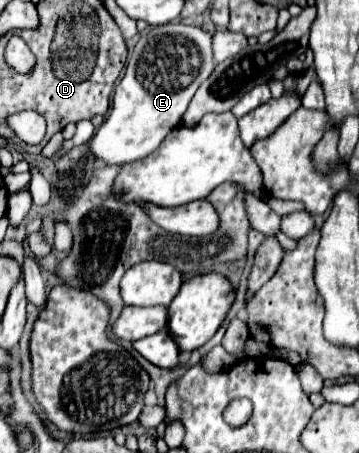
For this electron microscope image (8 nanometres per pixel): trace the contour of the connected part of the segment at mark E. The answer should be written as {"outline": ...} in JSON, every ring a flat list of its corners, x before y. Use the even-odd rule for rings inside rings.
{"outline":[[163,24,141,36,129,56,125,76,115,88,113,110,89,140,89,152,105,166,123,166,149,156,179,126,197,88,209,78,213,64,211,34,187,24]]}

